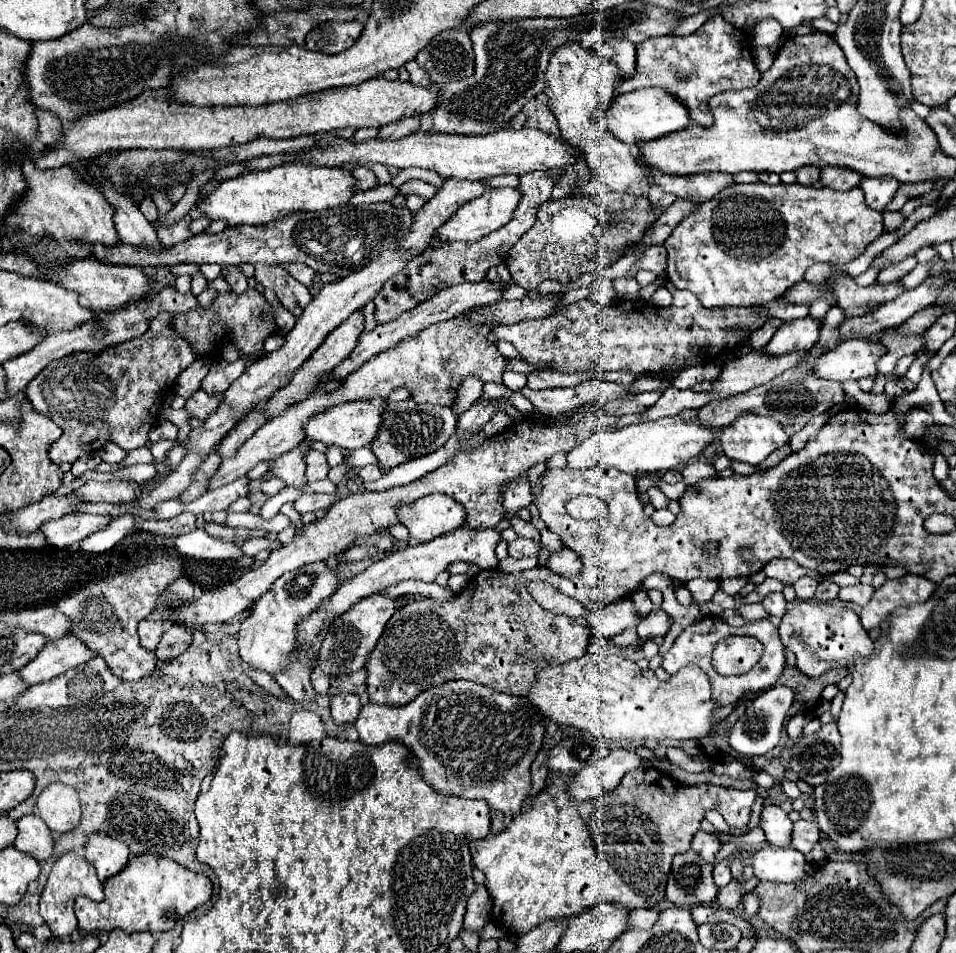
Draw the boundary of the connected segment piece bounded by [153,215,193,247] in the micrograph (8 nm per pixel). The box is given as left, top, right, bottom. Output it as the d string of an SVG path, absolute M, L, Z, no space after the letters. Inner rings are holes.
M183 215L175 225L171 227L163 227L159 225L159 221L153 223L155 231L157 231L157 237L159 241L165 245L165 247L171 247L171 245L177 245L189 237L193 237L193 233L189 231L189 223L191 223L191 217L189 215Z

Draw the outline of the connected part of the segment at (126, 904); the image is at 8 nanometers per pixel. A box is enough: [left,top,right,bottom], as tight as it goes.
[75,855,213,935]

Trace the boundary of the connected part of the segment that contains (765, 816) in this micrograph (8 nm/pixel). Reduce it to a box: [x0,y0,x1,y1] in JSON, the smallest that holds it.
[759,805,793,847]

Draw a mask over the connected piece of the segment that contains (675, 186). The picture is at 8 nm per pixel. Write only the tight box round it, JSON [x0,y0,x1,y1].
[649,169,733,203]

